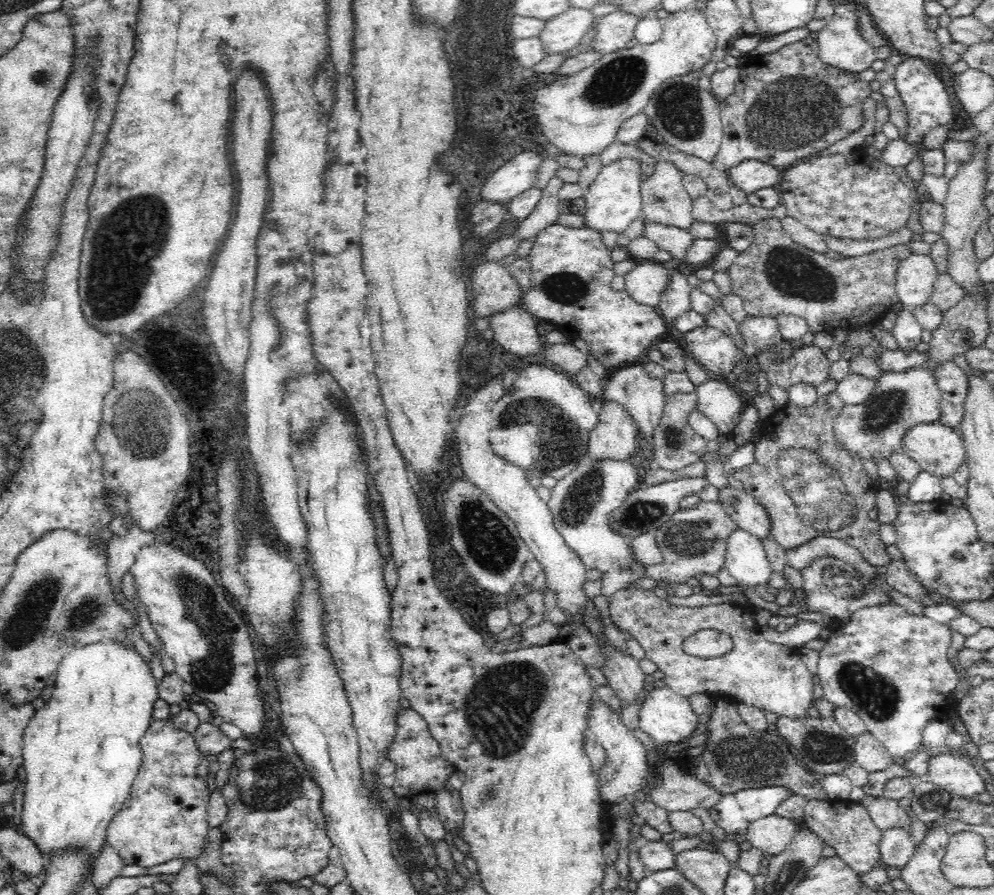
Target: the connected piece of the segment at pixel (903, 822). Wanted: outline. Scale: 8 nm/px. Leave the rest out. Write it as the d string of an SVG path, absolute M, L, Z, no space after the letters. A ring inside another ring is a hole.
M865 793L859 803L866 807L876 828L882 830L899 828L903 832L910 831L911 834L910 817L908 817L906 809L898 804L898 801L874 797Z

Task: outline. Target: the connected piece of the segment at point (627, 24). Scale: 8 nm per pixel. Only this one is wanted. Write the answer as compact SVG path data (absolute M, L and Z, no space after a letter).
M616 11L596 17L594 24L590 26L592 30L596 30L596 34L592 36L590 51L611 54L625 49L626 44L635 38L634 31L637 24L647 17L656 17L656 14L648 12L636 15L636 13Z

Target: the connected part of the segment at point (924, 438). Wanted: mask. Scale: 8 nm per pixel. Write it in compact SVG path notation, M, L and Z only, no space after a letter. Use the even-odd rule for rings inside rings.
M940 421L918 424L902 437L902 453L937 478L956 475L967 460L965 451L963 440Z

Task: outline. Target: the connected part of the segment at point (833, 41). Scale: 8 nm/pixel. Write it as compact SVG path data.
M836 4L831 22L817 32L818 57L828 65L854 73L871 68L877 60L875 48L858 32L857 10L856 4Z

